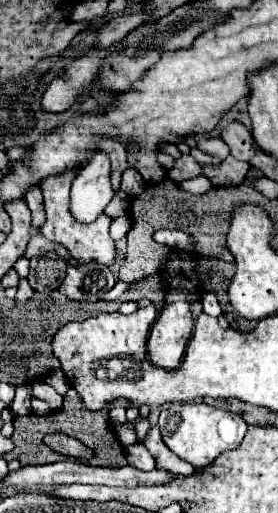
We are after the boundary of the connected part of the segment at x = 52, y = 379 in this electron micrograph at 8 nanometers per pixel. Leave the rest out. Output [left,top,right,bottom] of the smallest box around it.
[44,370,70,396]

